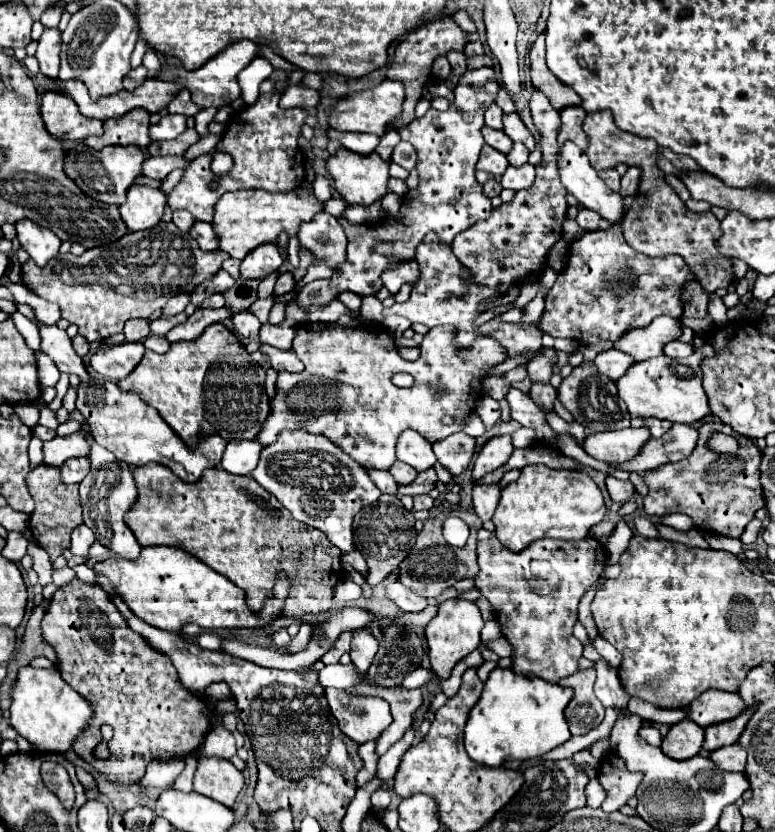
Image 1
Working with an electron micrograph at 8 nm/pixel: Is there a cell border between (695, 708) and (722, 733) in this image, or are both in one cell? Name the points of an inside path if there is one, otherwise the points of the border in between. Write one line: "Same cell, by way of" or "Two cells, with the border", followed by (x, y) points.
Two cells, with the border (705, 728), (717, 725), (718, 723), (731, 722), (732, 719), (739, 718), (741, 714), (744, 714), (744, 711), (747, 711), (747, 707)

